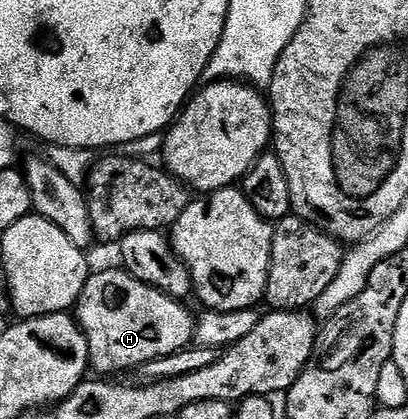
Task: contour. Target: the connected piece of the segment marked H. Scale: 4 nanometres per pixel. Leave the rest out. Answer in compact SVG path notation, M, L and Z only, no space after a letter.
M121 267L106 268L103 272L95 271L86 280L84 290L76 305L78 324L88 338L90 368L98 374L122 374L125 368L137 370L144 362L155 360L158 356L167 356L187 347L194 339L195 313L186 309L181 300L173 300L160 290L132 278Z

